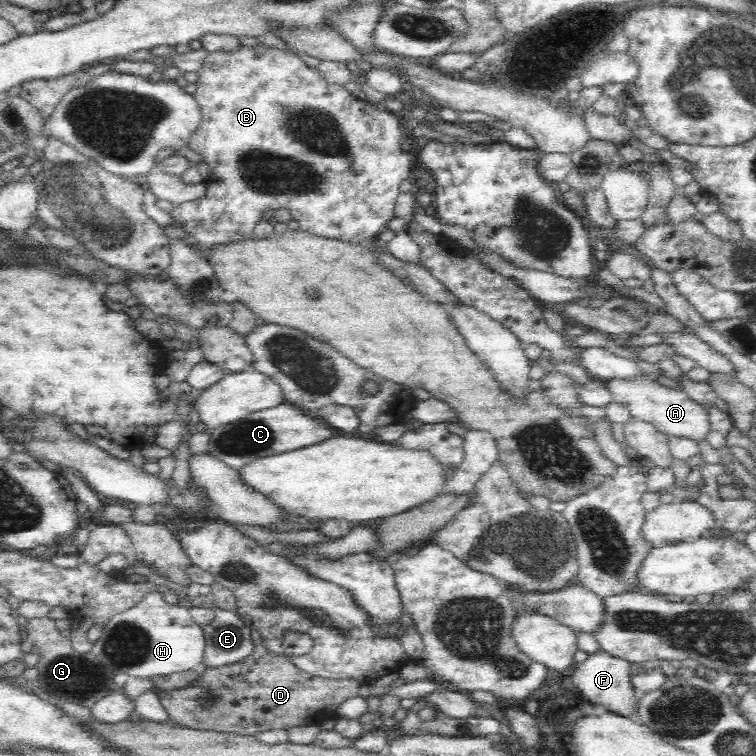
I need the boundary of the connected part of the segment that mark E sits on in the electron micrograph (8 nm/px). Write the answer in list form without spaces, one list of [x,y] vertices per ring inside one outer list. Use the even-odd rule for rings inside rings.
[[[213,606],[212,622],[201,627],[205,646],[199,671],[236,664],[254,652],[251,630],[233,611]]]

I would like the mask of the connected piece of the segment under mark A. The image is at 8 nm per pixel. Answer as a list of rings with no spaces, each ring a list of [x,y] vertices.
[[[645,376],[614,378],[605,382],[612,402],[626,406],[632,417],[653,424],[656,430],[669,437],[686,437],[704,440],[708,436],[708,409],[694,402],[682,389],[675,385]]]

